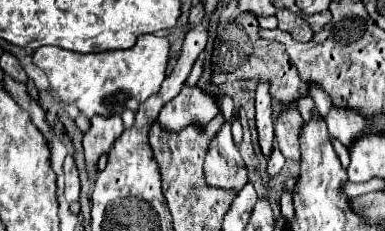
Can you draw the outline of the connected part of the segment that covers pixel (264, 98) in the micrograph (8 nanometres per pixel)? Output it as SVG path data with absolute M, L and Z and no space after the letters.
M260 81L260 85L256 87L256 127L260 135L260 147L266 157L272 153L274 145L274 121L270 101L272 97L268 93L268 81Z

